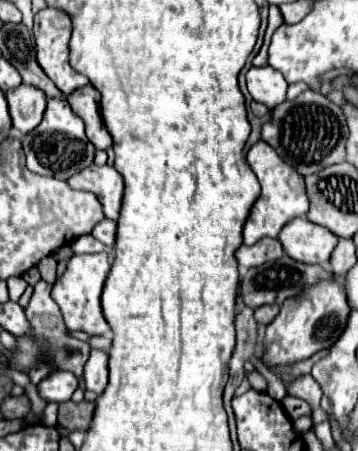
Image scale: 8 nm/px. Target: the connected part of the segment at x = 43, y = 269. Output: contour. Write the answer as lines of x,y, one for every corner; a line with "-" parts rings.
48,256
42,259
37,265
41,278
51,285
54,284
57,278
57,264
58,262
53,257

